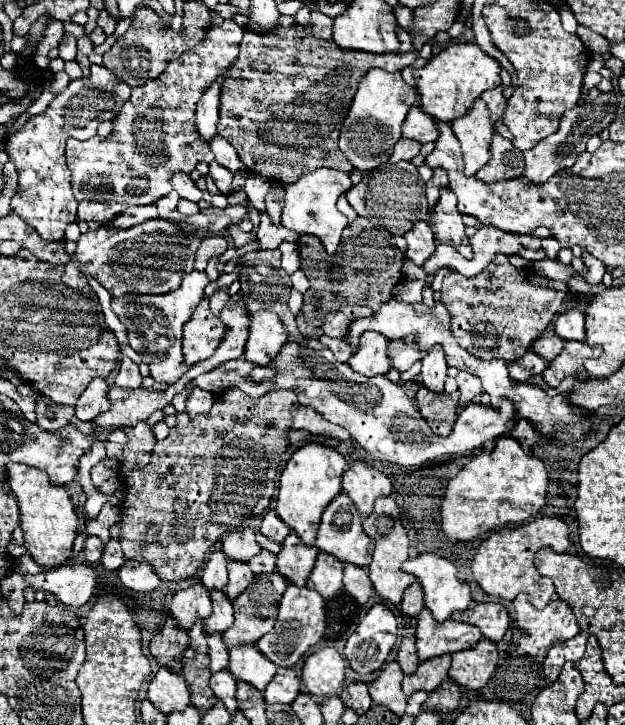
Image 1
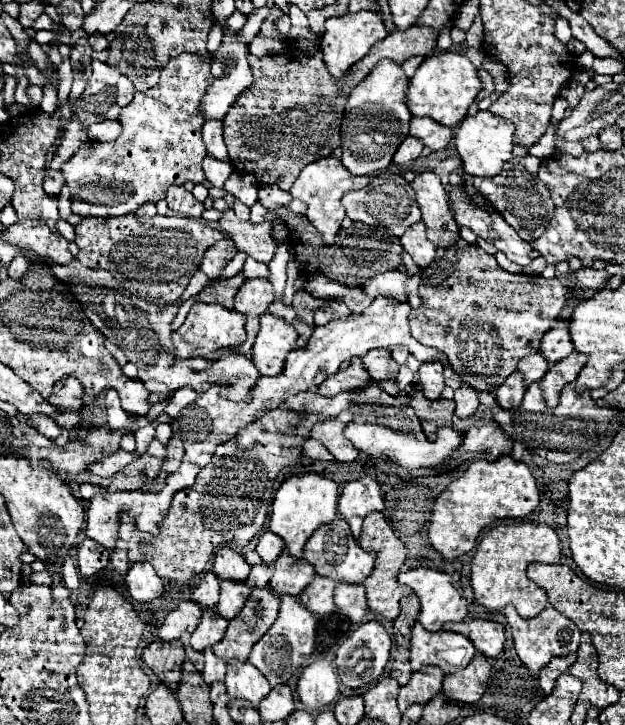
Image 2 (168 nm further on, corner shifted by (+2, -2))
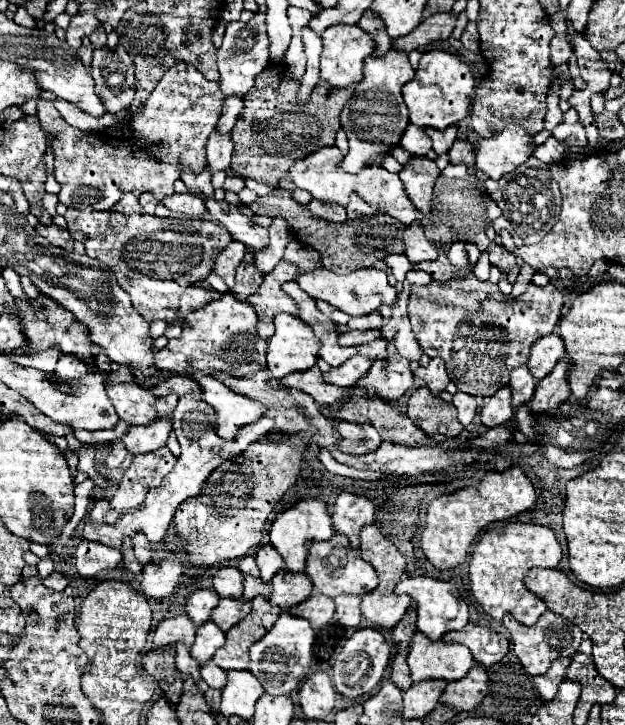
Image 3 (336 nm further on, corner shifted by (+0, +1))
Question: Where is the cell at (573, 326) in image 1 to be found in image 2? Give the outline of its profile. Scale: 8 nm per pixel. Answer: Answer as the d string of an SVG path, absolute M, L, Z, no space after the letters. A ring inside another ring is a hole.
M567 327L549 329L541 339L539 353L549 363L557 363L557 361L569 357L573 353L573 343L569 341L569 329Z

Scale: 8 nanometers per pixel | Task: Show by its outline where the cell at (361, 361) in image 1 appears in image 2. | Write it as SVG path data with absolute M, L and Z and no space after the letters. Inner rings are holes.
M357 357L357 359L351 359L351 365L347 369L339 369L335 375L325 377L325 381L317 387L317 393L323 397L335 397L337 393L355 389L367 381L369 381L369 375Z

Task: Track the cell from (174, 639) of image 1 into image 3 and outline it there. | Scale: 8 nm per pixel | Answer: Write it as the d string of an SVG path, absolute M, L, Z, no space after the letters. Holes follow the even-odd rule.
M175 646L149 650L143 656L143 668L159 682L165 698L171 704L179 702L183 690L183 674L175 666Z

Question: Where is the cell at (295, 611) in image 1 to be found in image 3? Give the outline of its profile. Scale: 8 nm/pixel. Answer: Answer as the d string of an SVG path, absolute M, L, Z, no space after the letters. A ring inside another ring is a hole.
M281 612L273 630L269 630L267 636L263 636L259 642L251 646L249 670L263 684L267 694L273 694L273 696L289 694L291 690L299 688L299 684L309 674L307 670L313 660L313 642L315 642L315 632L311 630L311 624L305 618L293 616L289 612Z

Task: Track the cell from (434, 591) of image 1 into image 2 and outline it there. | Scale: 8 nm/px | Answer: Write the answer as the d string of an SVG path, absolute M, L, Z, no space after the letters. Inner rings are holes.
M409 569L399 573L399 583L413 589L419 597L419 623L427 631L439 631L447 621L463 621L467 617L467 601L453 587L451 575L433 569Z

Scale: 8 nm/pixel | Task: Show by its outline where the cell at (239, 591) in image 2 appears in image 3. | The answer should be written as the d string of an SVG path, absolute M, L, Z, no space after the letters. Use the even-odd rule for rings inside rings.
M221 598L219 606L211 614L211 620L215 620L215 624L227 632L233 624L243 620L249 612L251 612L251 602L241 598Z

